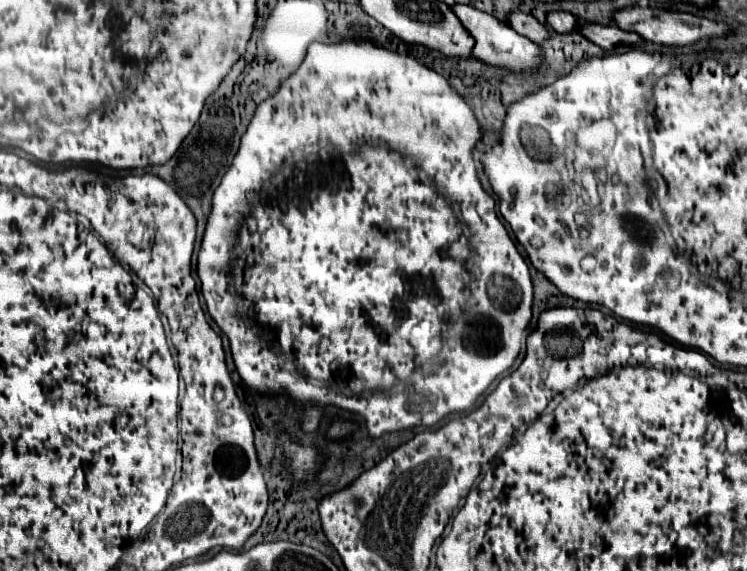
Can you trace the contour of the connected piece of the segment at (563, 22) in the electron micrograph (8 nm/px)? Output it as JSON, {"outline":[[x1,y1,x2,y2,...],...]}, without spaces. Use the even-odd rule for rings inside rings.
{"outline":[[558,10,548,12,546,20,548,20,548,26,556,32,572,32,578,26,576,16,572,16,570,12,558,12]]}

